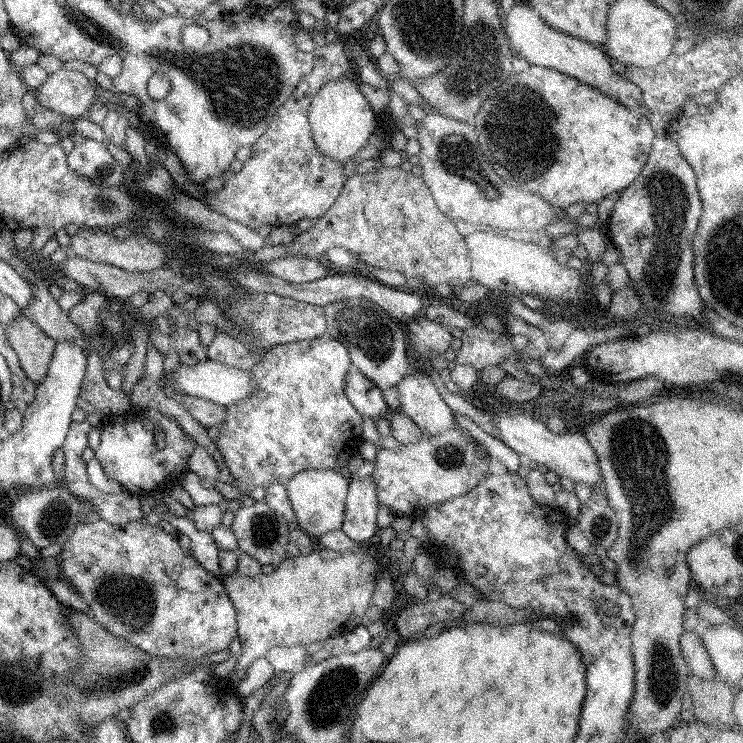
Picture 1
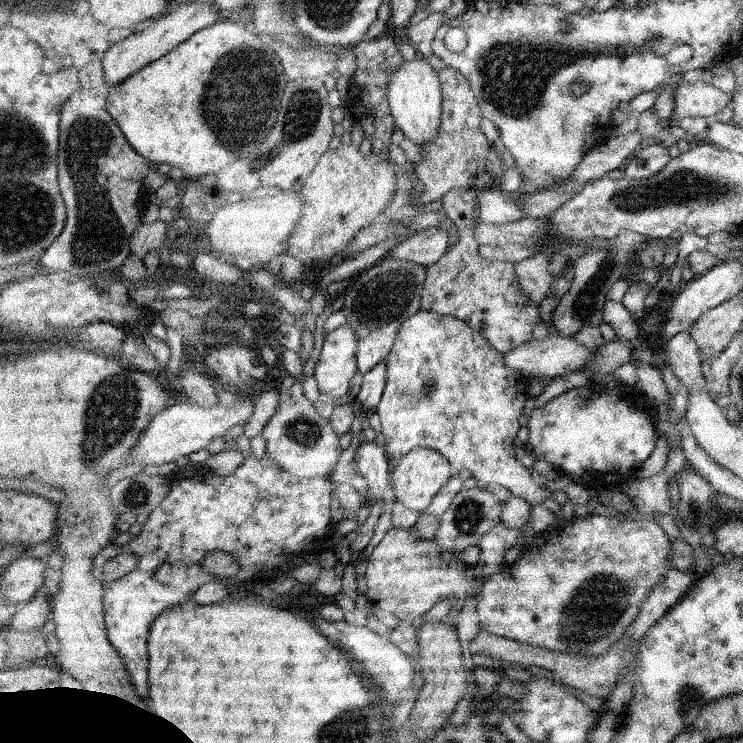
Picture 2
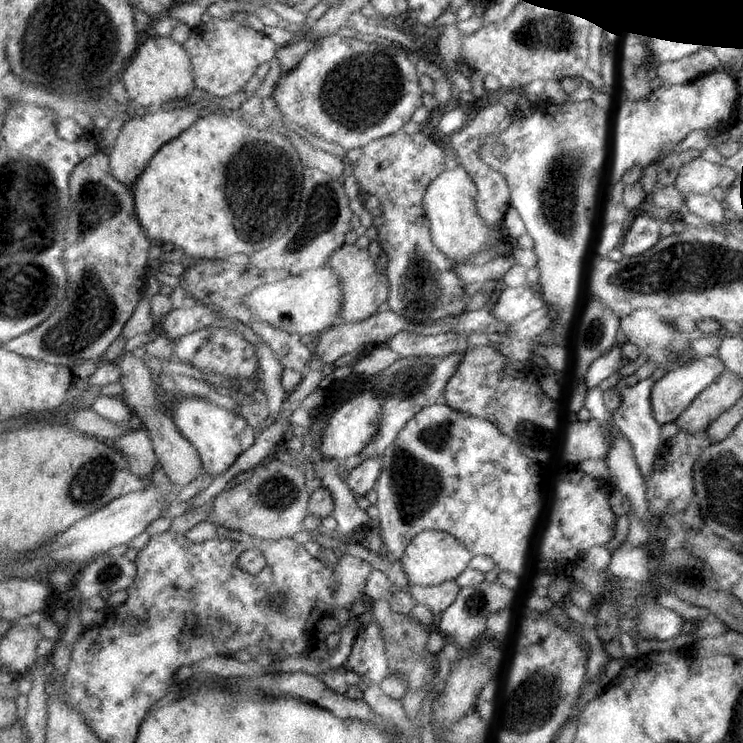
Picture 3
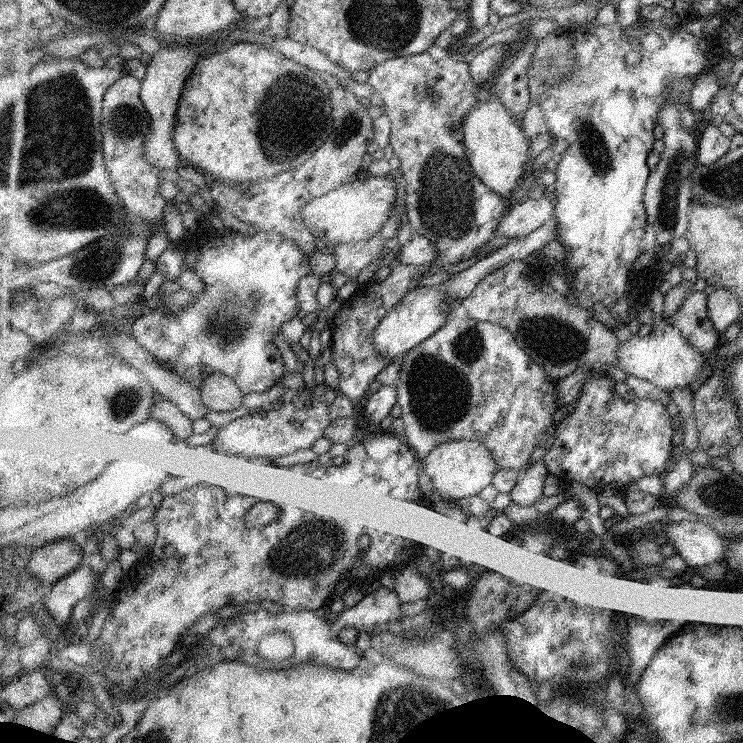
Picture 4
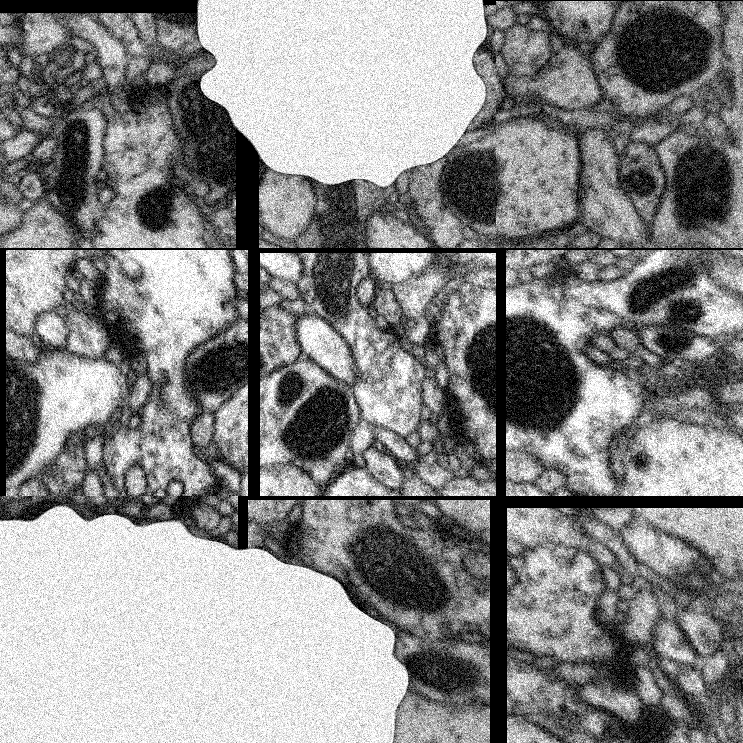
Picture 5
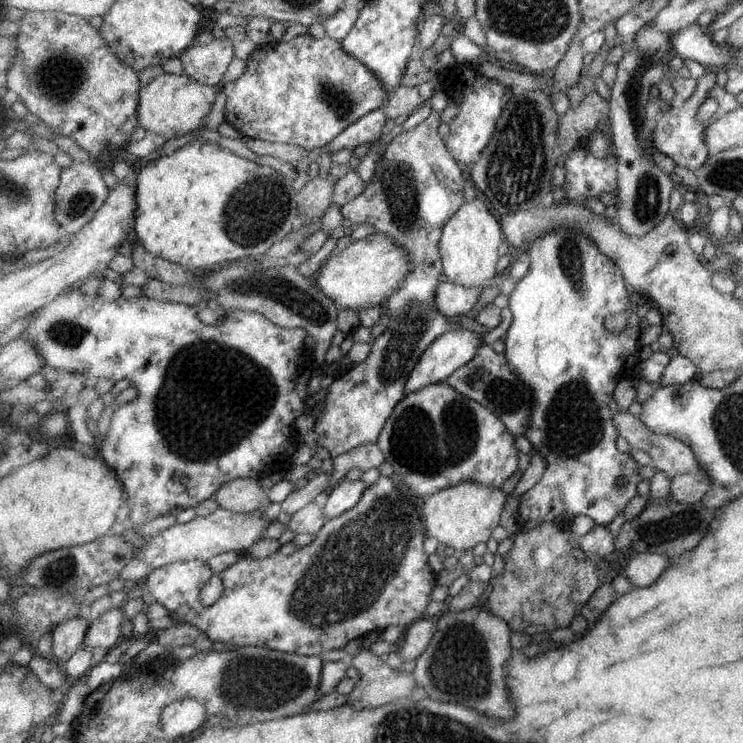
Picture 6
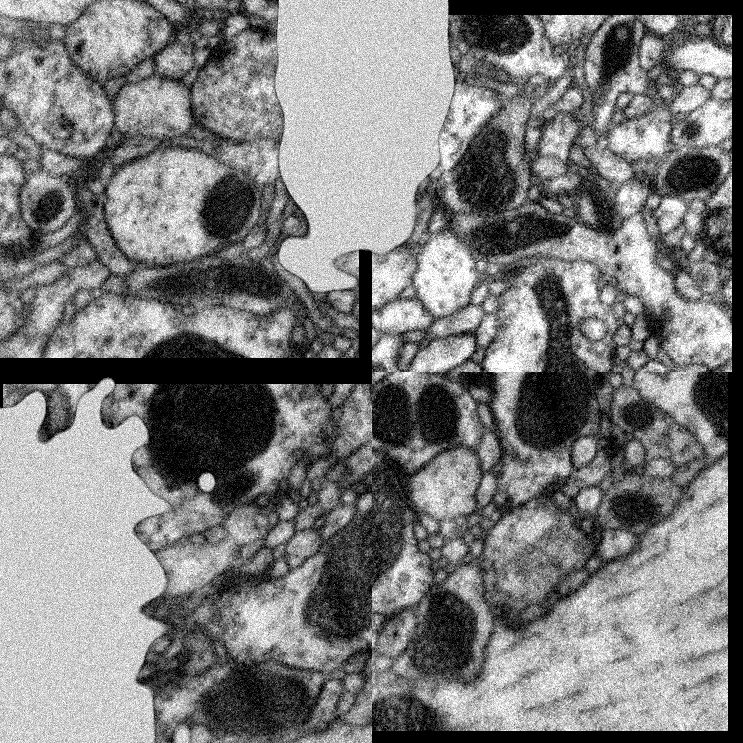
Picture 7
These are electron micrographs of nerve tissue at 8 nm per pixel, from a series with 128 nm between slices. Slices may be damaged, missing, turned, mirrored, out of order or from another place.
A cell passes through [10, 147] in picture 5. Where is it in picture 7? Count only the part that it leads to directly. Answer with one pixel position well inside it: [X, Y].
[647, 138]

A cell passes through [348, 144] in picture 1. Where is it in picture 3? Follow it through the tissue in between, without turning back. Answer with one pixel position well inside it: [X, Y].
[451, 203]

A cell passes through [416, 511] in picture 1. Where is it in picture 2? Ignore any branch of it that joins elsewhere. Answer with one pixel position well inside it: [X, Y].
[300, 439]

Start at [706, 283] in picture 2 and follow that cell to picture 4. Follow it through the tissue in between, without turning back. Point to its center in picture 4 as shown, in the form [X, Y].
[724, 309]

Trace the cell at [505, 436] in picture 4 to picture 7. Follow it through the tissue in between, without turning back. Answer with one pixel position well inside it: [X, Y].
[415, 415]

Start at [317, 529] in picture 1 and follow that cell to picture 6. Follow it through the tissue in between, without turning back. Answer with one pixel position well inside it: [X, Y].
[469, 513]

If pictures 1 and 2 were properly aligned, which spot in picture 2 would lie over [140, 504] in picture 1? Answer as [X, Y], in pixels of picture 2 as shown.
[601, 493]

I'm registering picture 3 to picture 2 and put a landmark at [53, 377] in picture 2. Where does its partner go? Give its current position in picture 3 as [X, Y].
[33, 452]

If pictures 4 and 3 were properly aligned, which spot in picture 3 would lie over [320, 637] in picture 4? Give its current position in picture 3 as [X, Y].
[307, 683]

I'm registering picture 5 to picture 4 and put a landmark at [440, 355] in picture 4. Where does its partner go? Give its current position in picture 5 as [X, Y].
[320, 398]

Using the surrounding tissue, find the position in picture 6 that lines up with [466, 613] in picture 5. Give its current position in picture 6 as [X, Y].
[257, 624]

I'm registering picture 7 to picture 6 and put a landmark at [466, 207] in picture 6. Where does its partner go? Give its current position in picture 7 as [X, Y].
[438, 219]

